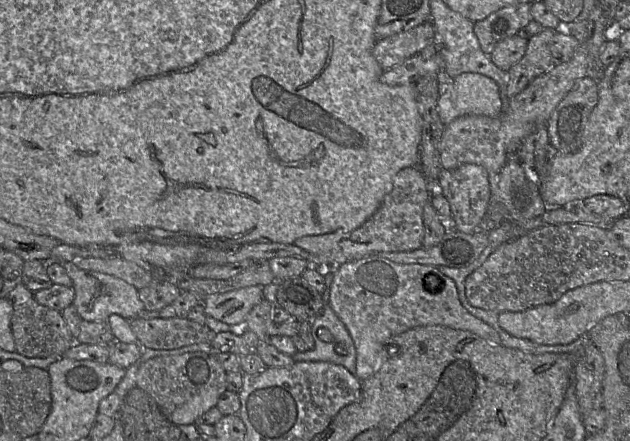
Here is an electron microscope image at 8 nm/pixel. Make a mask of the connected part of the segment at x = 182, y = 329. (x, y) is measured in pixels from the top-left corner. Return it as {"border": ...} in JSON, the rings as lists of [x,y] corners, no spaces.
{"border":[[[136,317],[130,321],[132,331],[141,347],[172,350],[199,343],[211,343],[215,333],[208,327],[187,318]]]}

